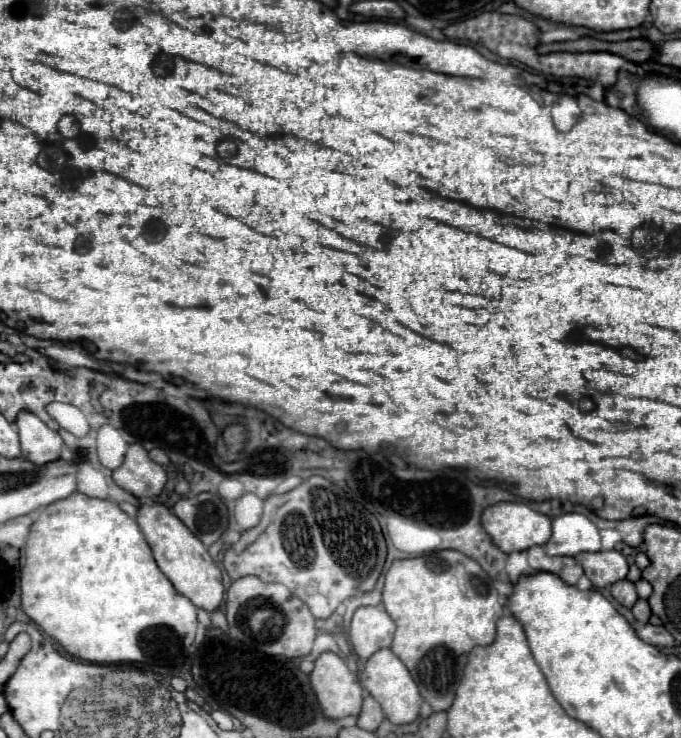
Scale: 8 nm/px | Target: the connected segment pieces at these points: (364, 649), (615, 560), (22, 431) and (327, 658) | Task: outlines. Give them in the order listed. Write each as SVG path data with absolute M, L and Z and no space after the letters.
M363 606L353 614L349 640L361 660L367 660L381 648L389 648L393 634L395 624L381 606Z
M617 550L581 552L575 558L583 566L585 576L591 580L591 584L595 588L611 586L611 584L623 580L629 572L629 564L627 564L625 556Z
M21 412L17 422L11 422L19 434L19 446L23 450L23 458L41 466L61 458L63 438L59 432L51 430L43 424L35 414Z
M325 652L315 660L311 686L319 706L327 718L359 716L363 704L363 688L355 674L349 672L345 660L333 652Z

